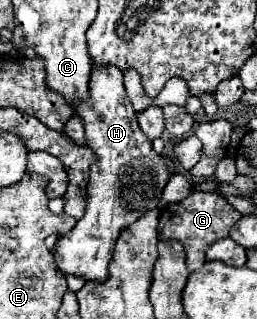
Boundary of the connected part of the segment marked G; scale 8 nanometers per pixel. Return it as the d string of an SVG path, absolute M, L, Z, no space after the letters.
M191 193L181 203L173 203L161 211L157 235L159 241L179 241L185 247L185 263L189 273L199 271L205 265L205 251L213 241L227 237L229 229L237 223L239 211L235 211L231 204L216 193Z

